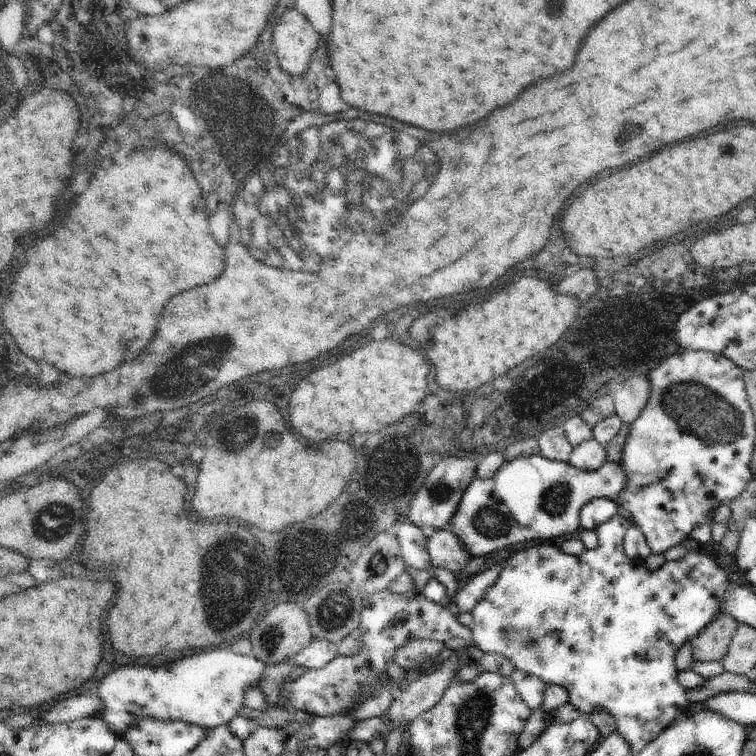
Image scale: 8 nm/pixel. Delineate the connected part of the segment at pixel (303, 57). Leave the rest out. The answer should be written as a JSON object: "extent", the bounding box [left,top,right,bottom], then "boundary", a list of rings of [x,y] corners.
{"extent":[273,8,321,78],"boundary":[[[289,8],[273,28],[273,46],[281,72],[291,78],[303,78],[313,62],[313,54],[321,50],[321,34],[305,20],[303,14]]]}

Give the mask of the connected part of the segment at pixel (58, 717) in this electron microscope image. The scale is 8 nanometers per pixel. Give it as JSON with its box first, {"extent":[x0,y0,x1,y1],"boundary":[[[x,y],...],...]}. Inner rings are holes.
{"extent":[39,694,103,724],"boundary":[[[81,694],[75,698],[61,700],[51,710],[39,716],[45,724],[67,724],[81,718],[103,718],[103,698],[95,694]]]}

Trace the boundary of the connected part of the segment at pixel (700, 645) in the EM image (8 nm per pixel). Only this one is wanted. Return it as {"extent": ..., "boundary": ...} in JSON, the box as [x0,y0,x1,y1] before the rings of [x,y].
{"extent":[691,614,739,664],"boundary":[[[719,614],[691,640],[693,664],[721,662],[729,650],[729,644],[739,628],[739,622],[729,614]]]}

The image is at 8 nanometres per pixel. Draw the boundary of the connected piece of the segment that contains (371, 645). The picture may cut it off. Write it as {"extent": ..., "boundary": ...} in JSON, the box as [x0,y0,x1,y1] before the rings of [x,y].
{"extent":[281,590,473,722],"boundary":[[[391,590],[363,596],[363,610],[359,626],[351,632],[359,638],[361,648],[355,656],[337,656],[321,670],[299,670],[293,680],[287,680],[281,696],[289,696],[293,710],[307,712],[313,718],[345,716],[351,714],[355,722],[365,718],[379,718],[389,710],[395,696],[399,696],[399,684],[387,676],[387,660],[393,660],[395,650],[407,646],[413,640],[419,642],[449,642],[463,638],[467,644],[473,640],[471,628],[461,626],[457,616],[447,606],[431,602],[423,592],[411,590],[395,594]]]}

